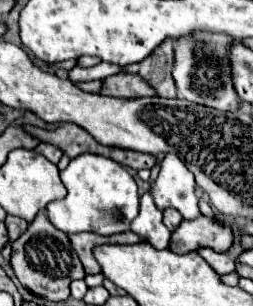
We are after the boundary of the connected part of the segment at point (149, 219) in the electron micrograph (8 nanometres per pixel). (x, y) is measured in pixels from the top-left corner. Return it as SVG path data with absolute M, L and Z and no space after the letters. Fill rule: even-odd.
M150 190L140 198L140 214L132 222L132 232L144 236L156 248L170 246L170 230L162 224L162 212L154 204Z

